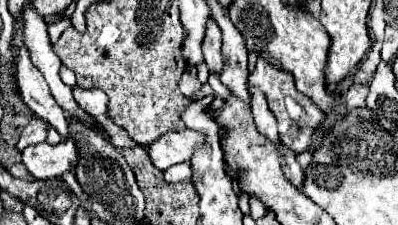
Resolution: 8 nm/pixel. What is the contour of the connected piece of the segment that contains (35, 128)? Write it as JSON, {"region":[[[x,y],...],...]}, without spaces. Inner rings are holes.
{"region":[[[34,117],[34,119],[22,129],[20,141],[18,141],[18,145],[16,145],[18,151],[26,149],[28,145],[34,145],[34,143],[42,143],[42,141],[46,141],[46,129],[48,129],[48,127],[50,127],[50,125],[48,125],[46,121]]]}

